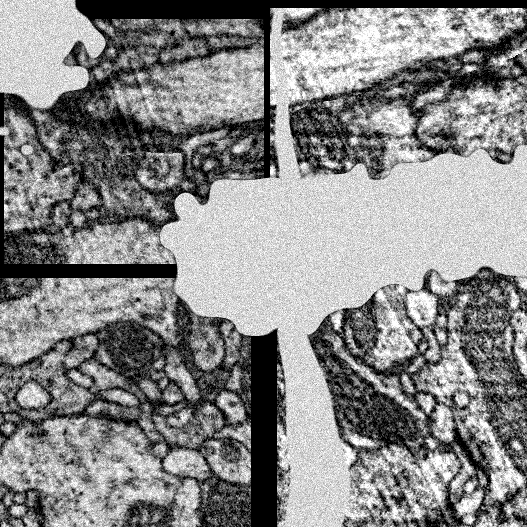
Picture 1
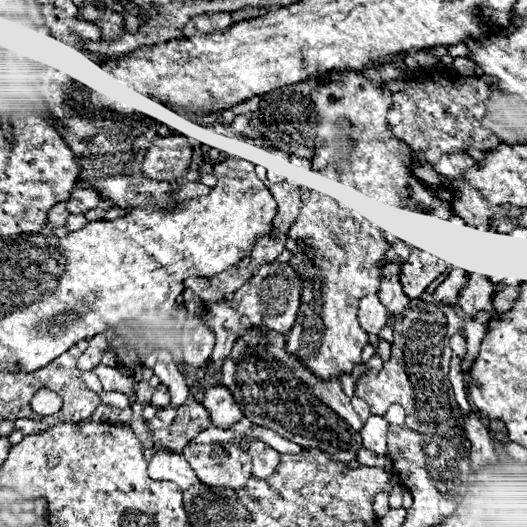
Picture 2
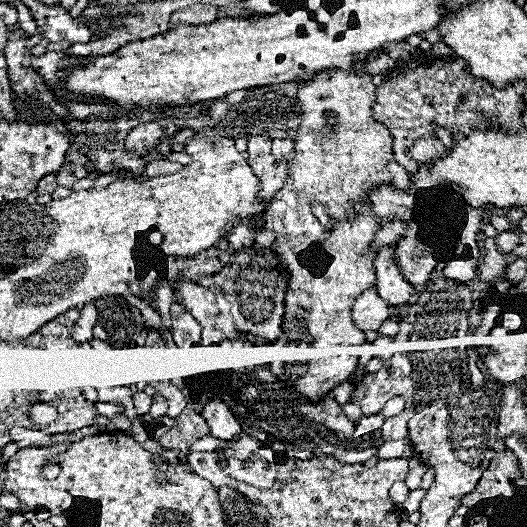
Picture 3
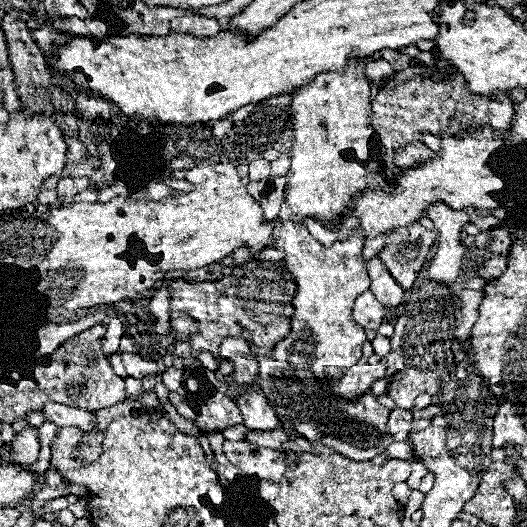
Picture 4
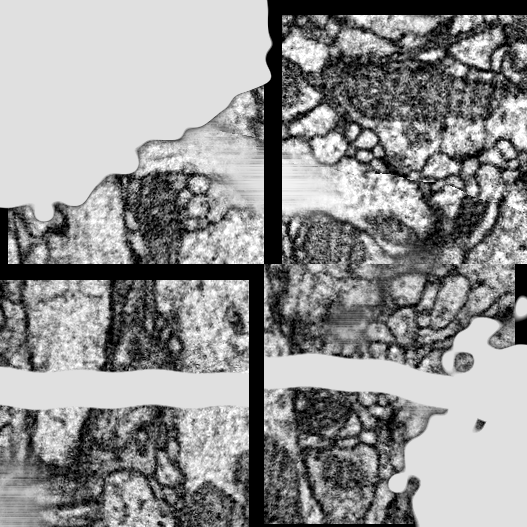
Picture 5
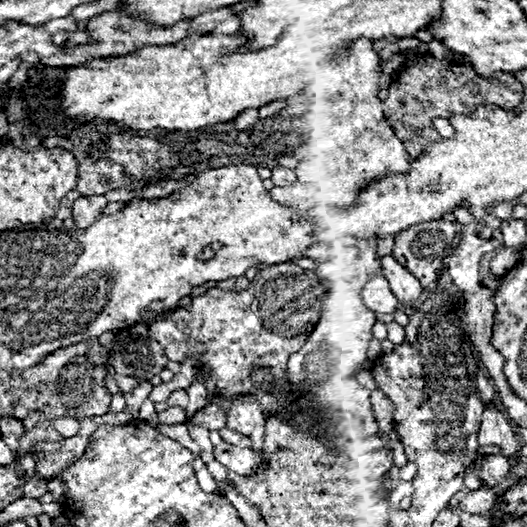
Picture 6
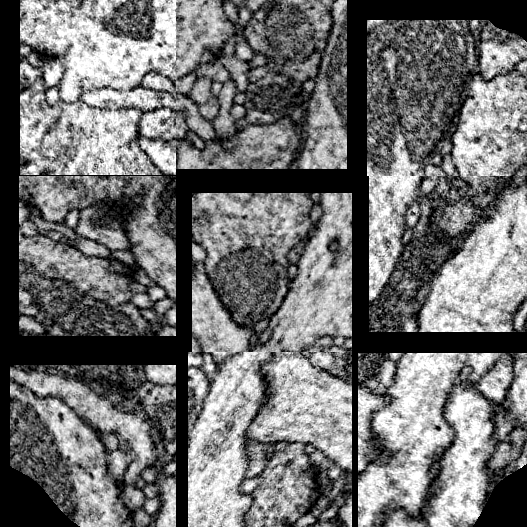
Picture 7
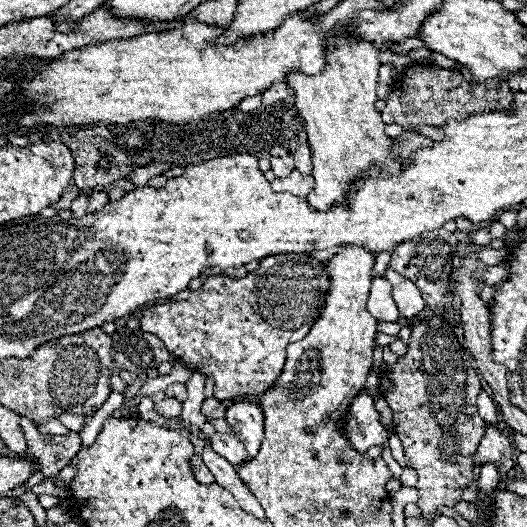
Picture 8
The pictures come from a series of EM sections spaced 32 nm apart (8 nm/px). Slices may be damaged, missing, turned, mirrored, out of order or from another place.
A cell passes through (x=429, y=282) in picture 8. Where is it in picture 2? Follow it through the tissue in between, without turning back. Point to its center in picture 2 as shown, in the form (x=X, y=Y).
(x=423, y=266)

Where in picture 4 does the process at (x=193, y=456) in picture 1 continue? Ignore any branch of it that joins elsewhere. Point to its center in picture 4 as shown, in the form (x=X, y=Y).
(x=343, y=511)

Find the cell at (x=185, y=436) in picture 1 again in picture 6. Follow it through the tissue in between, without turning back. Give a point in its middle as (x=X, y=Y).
(x=212, y=418)

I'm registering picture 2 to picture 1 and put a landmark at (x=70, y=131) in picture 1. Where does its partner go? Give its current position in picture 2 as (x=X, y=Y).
(x=91, y=124)

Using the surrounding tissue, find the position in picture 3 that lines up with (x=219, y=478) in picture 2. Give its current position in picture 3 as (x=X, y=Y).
(x=247, y=479)

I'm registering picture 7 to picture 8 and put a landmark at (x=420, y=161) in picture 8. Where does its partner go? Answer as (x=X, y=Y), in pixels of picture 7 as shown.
(x=244, y=454)

